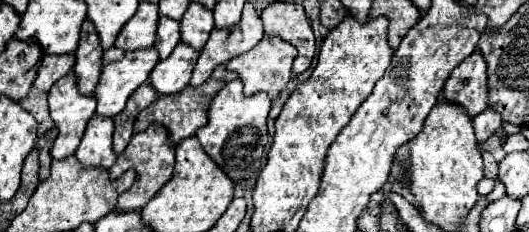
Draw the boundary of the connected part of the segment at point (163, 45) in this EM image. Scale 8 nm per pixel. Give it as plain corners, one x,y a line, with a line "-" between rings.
161,17
161,19
159,19
159,27
157,27
157,39
155,39
155,49
159,51
161,59
165,59
165,57
175,49
175,45
177,45
179,41
181,41
179,21

